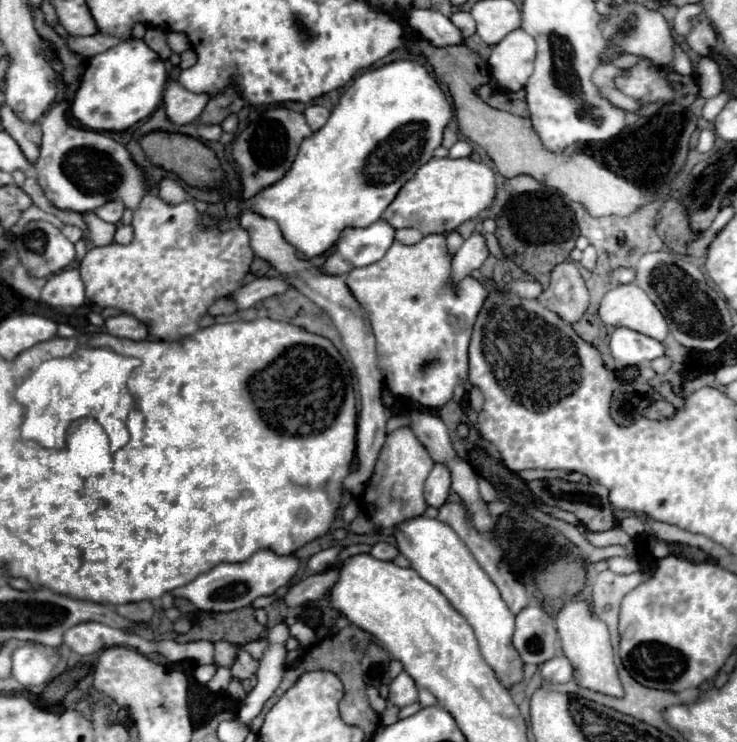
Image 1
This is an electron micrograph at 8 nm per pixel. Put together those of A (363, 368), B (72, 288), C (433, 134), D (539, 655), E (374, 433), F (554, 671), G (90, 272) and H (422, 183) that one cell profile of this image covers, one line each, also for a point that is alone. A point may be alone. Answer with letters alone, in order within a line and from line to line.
A E
B
C
D
F
G
H

